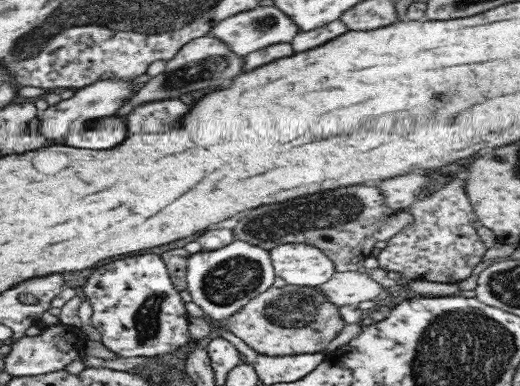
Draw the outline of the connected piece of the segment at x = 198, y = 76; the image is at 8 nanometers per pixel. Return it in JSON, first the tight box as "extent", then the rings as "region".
{"extent":[116,35,245,119],"region":[[[211,35],[190,41],[185,47],[181,48],[181,51],[172,60],[166,62],[163,72],[140,85],[137,94],[133,94],[133,98],[127,104],[123,104],[123,108],[117,112],[116,116],[126,119],[129,113],[133,113],[135,107],[139,107],[143,103],[177,98],[181,92],[193,93],[193,91],[203,91],[207,87],[217,88],[219,85],[223,85],[225,79],[231,79],[241,71],[243,61],[245,59],[235,55],[225,45],[225,41]]]}

